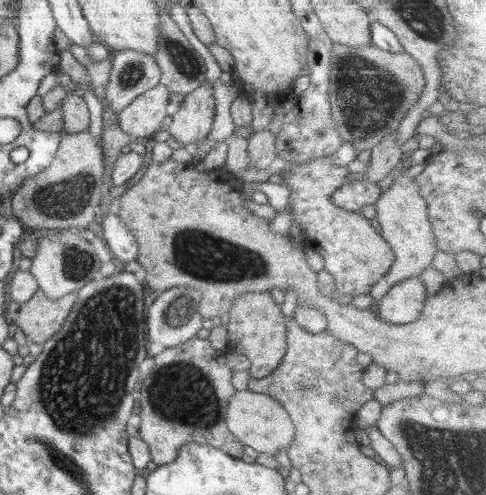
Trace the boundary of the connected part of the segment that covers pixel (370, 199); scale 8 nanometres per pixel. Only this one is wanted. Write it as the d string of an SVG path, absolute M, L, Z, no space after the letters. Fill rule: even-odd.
M363 177L360 181L344 183L331 196L332 202L347 211L361 212L366 205L373 205L381 195L380 187Z

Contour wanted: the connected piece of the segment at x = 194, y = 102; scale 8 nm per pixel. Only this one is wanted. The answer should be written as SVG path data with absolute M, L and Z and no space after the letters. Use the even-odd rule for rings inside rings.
M206 80L185 96L167 129L182 146L194 148L208 136L215 117L215 108L213 82Z

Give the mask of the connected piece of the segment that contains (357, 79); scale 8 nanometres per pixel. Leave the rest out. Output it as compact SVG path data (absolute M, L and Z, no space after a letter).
M334 44L331 58L329 97L331 111L344 142L349 142L359 154L362 150L370 150L377 145L387 134L396 131L400 121L408 110L416 105L426 81L420 63L416 62L406 51L399 53L378 48L374 44L361 47L352 47L343 44Z

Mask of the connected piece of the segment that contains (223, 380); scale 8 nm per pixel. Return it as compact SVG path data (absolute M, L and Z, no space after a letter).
M190 338L187 342L180 346L176 346L176 348L166 348L163 352L160 352L154 357L154 367L152 372L150 372L150 376L144 379L144 384L142 384L142 388L140 388L140 394L138 394L138 403L140 404L140 418L142 419L139 427L139 434L141 435L141 439L144 442L147 442L151 452L151 460L157 465L165 465L169 462L172 462L178 454L179 448L188 444L188 442L199 442L204 444L209 444L210 446L219 448L223 450L226 454L230 456L239 458L242 460L244 458L244 443L234 436L230 430L228 430L227 424L225 423L225 416L228 412L228 404L230 401L230 397L237 391L233 384L231 383L231 375L233 372L226 368L225 361L223 360L223 355L218 353L212 346L210 346L210 342L208 340L202 340L200 338Z

